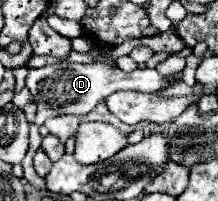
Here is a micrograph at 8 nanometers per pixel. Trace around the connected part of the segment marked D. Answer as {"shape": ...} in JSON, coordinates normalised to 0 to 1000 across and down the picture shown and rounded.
{"shape":[[[505,294],[468,303],[422,303],[422,313],[248,313],[248,323],[202,323],[183,343],[138,343],[119,383],[119,433],[147,453],[174,552],[165,552],[165,622],[183,632],[211,592],[229,582],[294,582],[294,572],[339,572],[339,582],[394,582],[450,512],[468,512],[505,463],[550,453],[550,443],[606,443],[606,453],[734,453],[780,423],[798,383],[835,383],[835,363],[743,383],[716,343],[624,343],[606,363],[569,363],[523,323]]]}

